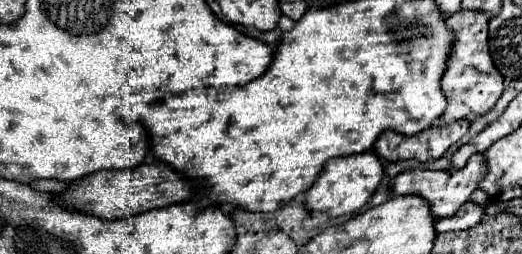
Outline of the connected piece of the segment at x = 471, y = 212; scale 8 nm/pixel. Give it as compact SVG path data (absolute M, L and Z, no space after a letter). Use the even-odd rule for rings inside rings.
M464 203L460 207L460 211L452 217L444 217L440 221L436 221L436 231L444 233L444 231L462 231L462 229L472 229L474 225L478 225L482 221L482 217L486 215L484 207L478 203Z

